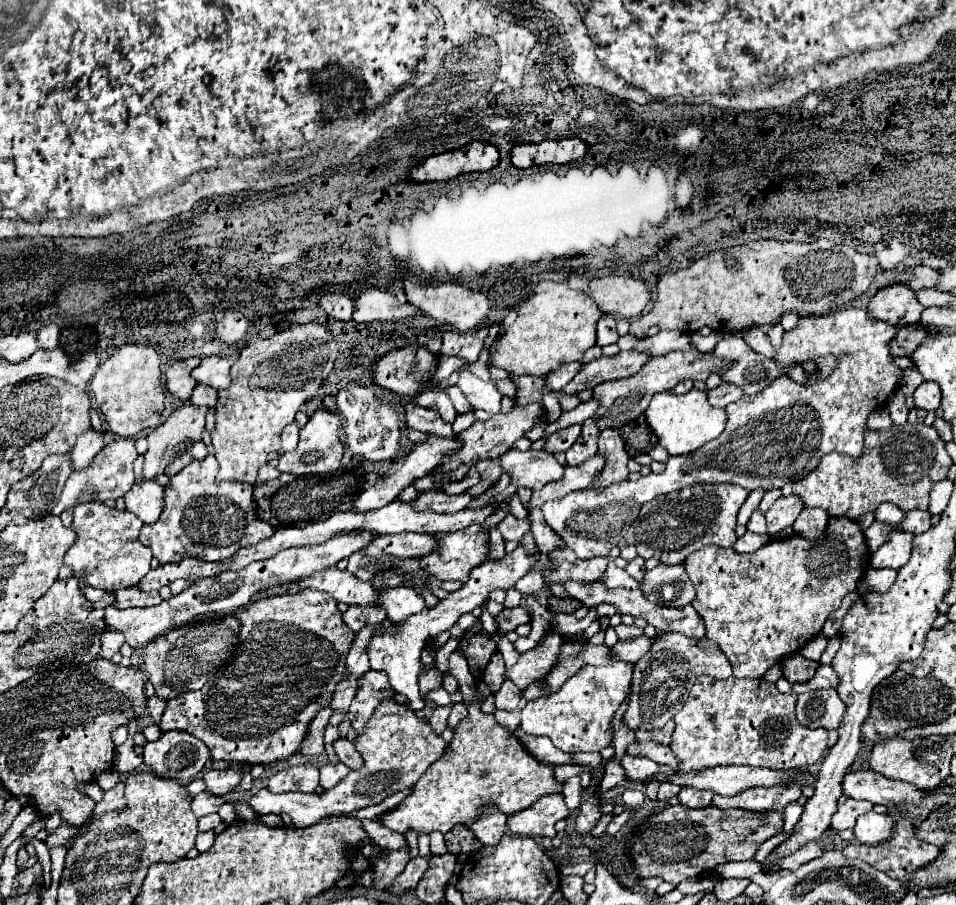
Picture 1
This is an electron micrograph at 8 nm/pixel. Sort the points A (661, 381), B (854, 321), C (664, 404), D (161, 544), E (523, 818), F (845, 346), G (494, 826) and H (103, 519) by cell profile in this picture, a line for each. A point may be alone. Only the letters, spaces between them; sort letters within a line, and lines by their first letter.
A
B F
C
D
E
G
H

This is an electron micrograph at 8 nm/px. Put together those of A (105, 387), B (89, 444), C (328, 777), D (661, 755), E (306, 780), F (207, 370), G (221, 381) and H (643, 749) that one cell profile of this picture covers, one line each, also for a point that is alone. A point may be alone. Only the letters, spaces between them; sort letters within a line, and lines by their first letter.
A
B
C
D H
E
F G

